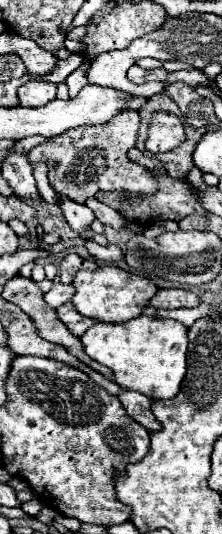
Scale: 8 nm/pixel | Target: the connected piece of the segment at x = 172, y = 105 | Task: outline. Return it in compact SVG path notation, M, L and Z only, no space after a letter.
M164 92L154 94L152 98L148 98L148 102L140 108L140 116L142 116L144 128L140 128L142 138L138 138L138 142L136 142L136 148L140 148L142 152L144 152L144 142L146 142L146 138L148 138L148 132L150 132L150 120L152 120L152 116L154 116L158 110L166 110L166 112L172 112L172 114L178 118L183 118L178 104L176 104L174 100L170 100L168 96L164 96Z

